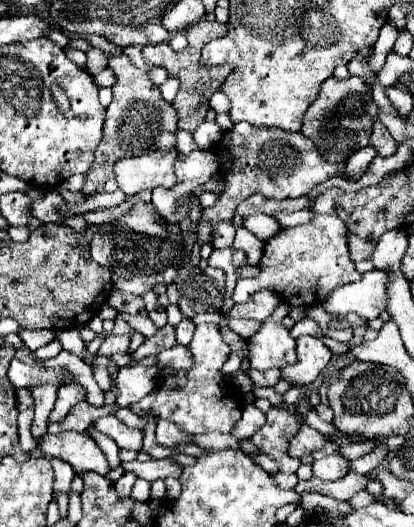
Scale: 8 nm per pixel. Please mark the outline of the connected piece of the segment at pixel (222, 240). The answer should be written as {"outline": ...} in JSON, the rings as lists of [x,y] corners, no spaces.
{"outline":[[[221,222],[217,234],[213,236],[213,248],[229,248],[235,238],[235,226],[231,222]]]}

